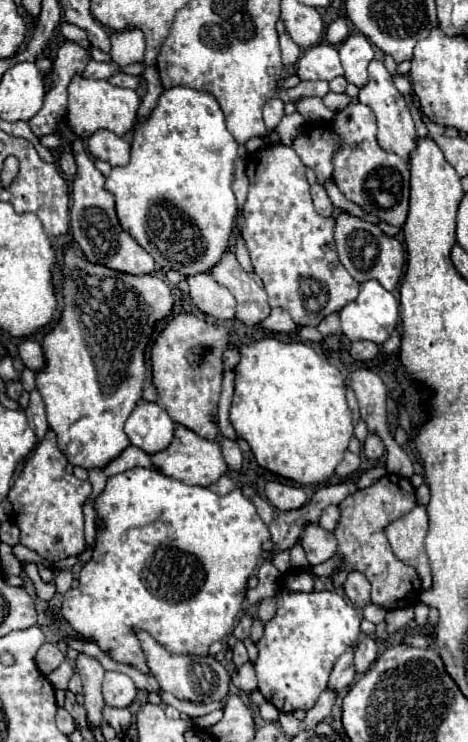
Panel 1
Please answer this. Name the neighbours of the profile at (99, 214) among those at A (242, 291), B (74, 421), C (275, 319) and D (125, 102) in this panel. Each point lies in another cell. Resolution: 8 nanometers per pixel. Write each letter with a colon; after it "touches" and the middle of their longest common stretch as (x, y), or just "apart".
A: apart
B: touches (106, 265)
C: apart
D: touches (79, 138)

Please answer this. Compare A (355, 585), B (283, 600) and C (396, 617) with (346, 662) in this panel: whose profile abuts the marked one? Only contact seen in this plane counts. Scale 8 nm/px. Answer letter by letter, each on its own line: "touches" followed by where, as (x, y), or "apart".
A: apart
B: touches (334, 664)
C: apart

